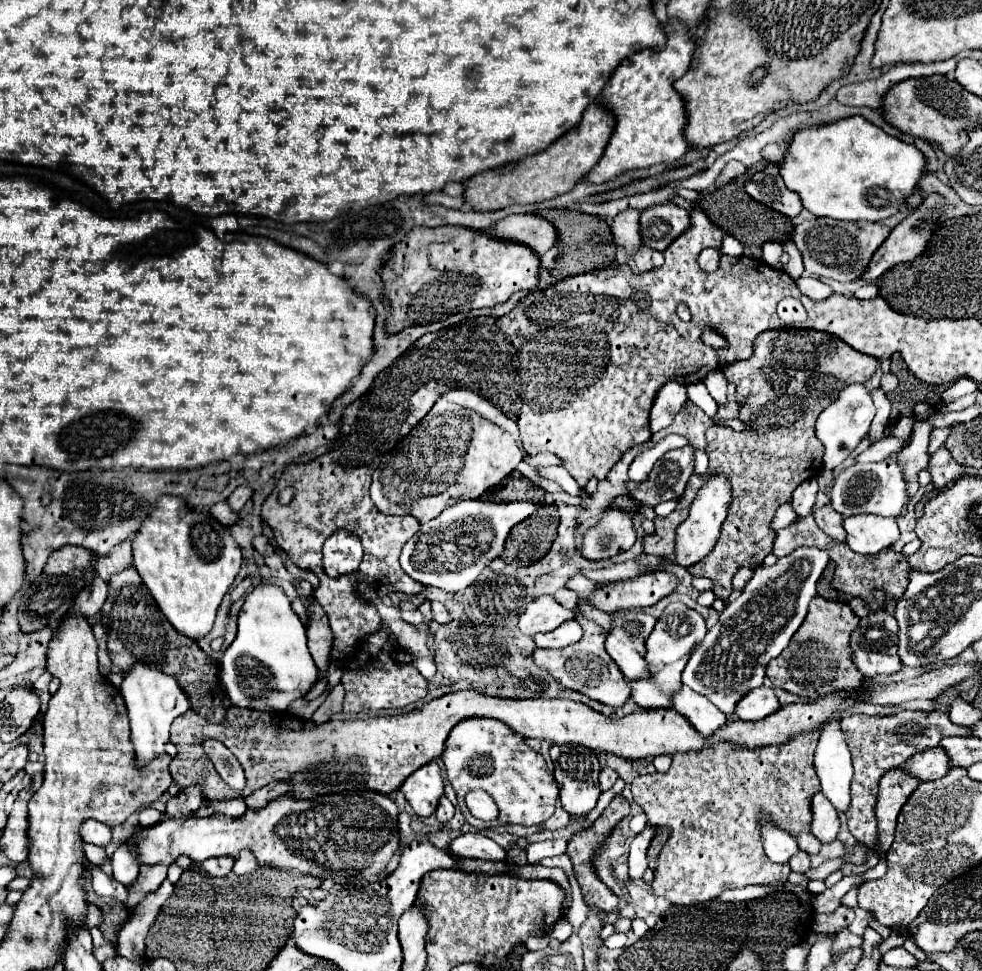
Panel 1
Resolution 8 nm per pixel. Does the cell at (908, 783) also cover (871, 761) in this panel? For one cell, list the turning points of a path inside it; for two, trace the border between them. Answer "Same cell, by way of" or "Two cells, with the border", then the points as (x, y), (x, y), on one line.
Two cells, with the border (874, 849), (878, 846), (879, 841), (878, 818), (876, 817), (875, 806), (877, 803), (879, 793), (880, 779), (888, 769), (897, 766), (902, 766)

